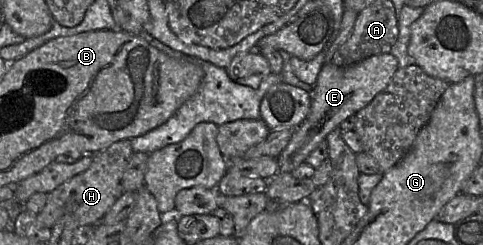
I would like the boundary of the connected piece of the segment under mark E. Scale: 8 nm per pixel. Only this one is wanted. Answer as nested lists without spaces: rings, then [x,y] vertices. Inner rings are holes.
[[[391,53],[374,55],[345,67],[327,62],[313,86],[310,110],[306,119],[294,129],[289,143],[277,158],[278,171],[291,173],[305,162],[307,156],[326,139],[331,131],[339,128],[346,118],[355,115],[382,92],[398,69],[398,60]]]

